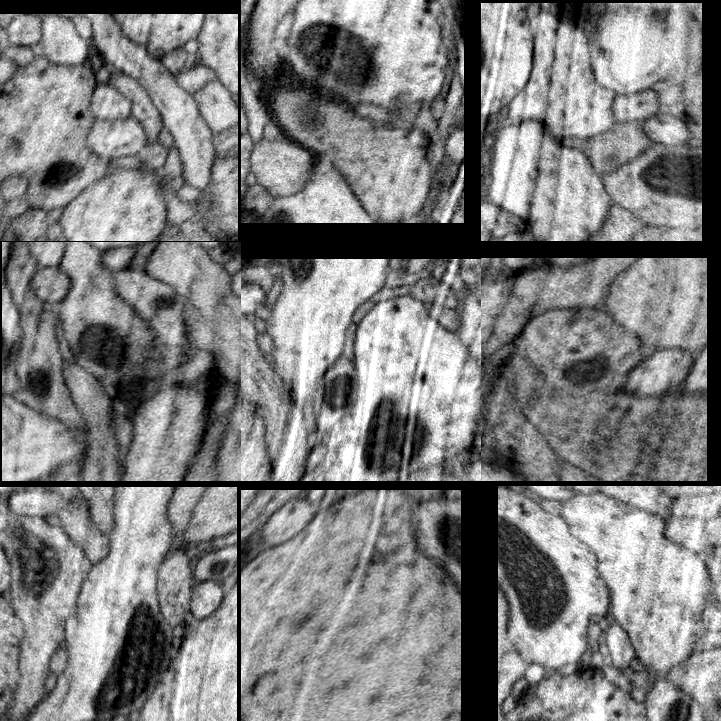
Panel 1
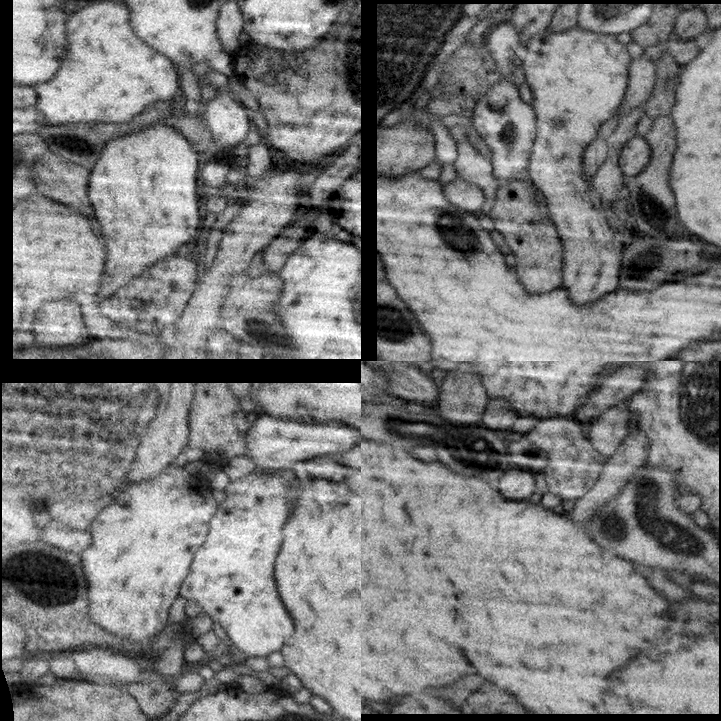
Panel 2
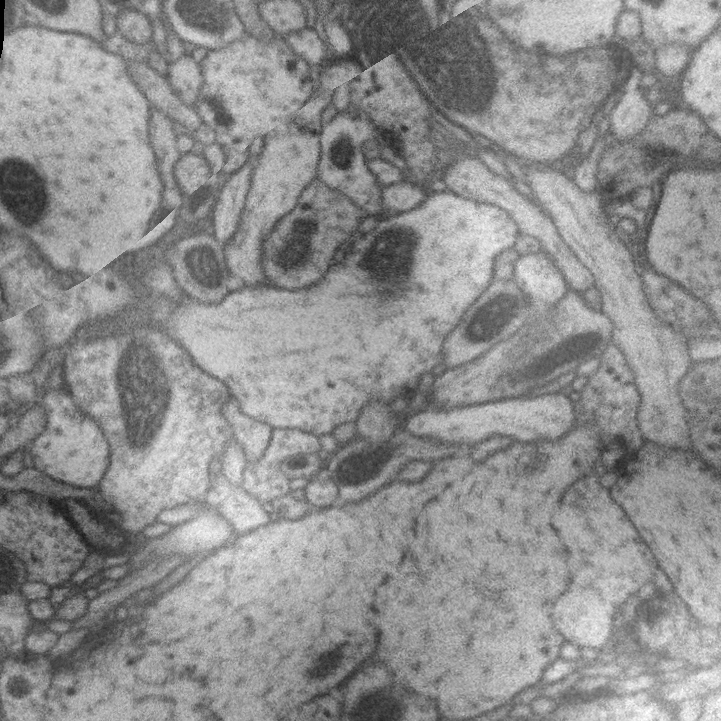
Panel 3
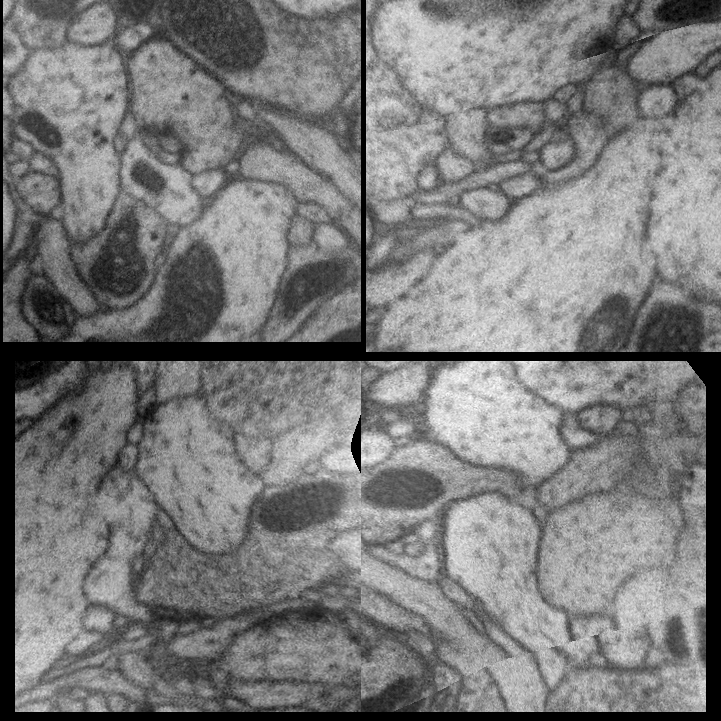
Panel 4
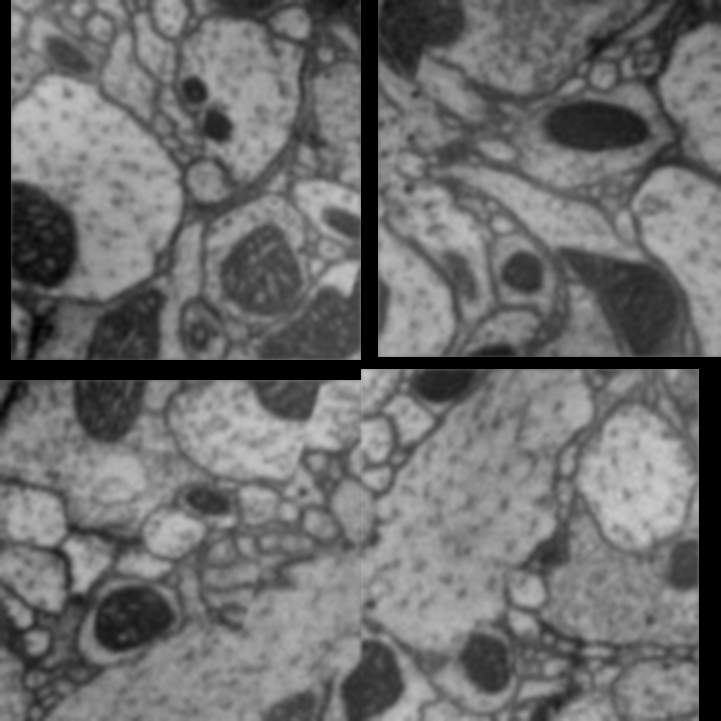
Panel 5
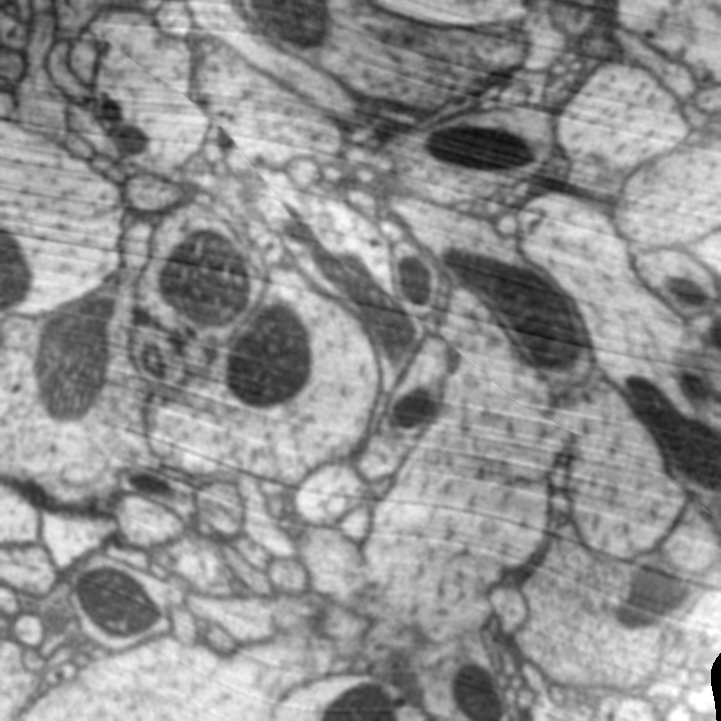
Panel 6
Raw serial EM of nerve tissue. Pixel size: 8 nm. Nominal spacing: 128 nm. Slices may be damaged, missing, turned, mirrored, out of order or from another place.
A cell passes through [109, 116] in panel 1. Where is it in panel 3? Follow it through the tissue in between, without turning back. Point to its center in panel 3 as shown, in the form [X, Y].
[280, 15]

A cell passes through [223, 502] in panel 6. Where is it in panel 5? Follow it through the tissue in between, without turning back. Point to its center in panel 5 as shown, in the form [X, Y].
[259, 506]

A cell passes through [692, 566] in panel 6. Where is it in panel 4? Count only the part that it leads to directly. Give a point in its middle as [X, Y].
[255, 454]

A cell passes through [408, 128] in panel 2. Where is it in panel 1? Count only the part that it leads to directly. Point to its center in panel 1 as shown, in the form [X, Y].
[283, 167]

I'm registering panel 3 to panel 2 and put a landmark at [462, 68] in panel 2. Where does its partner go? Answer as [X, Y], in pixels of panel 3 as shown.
[388, 83]

